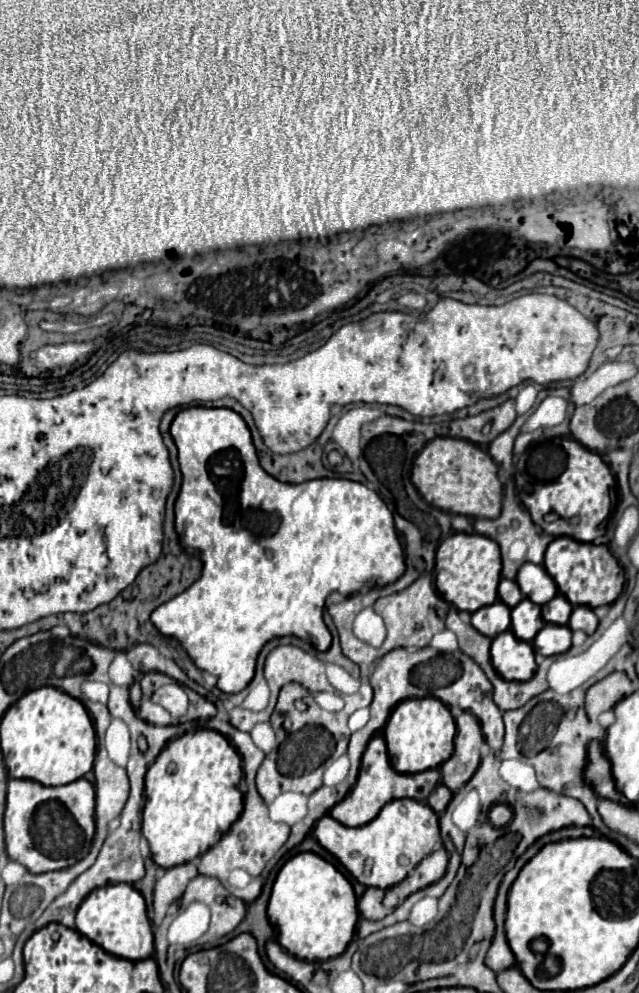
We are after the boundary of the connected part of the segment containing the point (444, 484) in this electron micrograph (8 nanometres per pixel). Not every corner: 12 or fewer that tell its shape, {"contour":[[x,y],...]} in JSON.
{"contour":[[436,438],[414,460],[426,502],[496,518],[502,484],[476,444]]}

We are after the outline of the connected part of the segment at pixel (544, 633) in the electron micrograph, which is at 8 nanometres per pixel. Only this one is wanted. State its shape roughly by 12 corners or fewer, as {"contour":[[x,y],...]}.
{"contour":[[546,624],[532,640],[542,656],[564,654],[572,646],[568,626]]}

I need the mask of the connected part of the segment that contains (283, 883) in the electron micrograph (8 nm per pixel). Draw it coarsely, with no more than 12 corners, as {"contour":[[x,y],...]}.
{"contour":[[314,852],[278,872],[280,946],[314,962],[356,932],[350,880]]}

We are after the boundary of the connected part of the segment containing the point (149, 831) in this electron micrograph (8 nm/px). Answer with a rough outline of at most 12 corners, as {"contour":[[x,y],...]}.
{"contour":[[216,730],[166,744],[142,834],[172,868],[244,810],[242,758]]}

